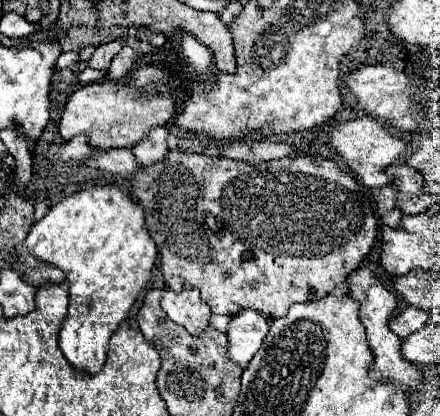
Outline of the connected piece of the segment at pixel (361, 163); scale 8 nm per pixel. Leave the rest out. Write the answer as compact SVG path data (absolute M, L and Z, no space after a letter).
M370 116L354 118L344 124L334 126L334 130L326 138L326 144L332 150L336 150L340 154L340 158L350 166L350 170L370 188L380 188L380 186L392 184L392 176L388 176L384 172L384 168L394 164L396 160L400 160L400 156L404 156L410 150L408 142L394 138L380 120L370 118Z

